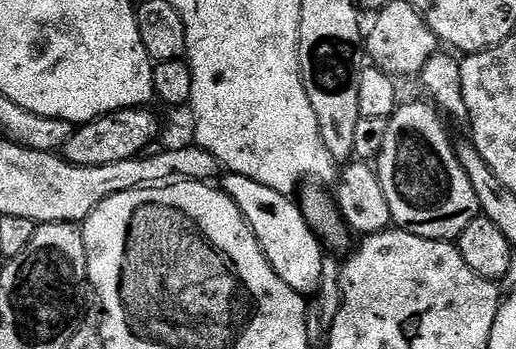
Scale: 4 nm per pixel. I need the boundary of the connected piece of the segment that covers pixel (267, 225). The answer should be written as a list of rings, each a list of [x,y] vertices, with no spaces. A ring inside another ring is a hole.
[[[233,174],[225,177],[227,180],[220,184],[222,191],[227,192],[239,210],[244,214],[248,226],[256,234],[272,270],[292,286],[303,298],[310,298],[317,293],[318,287],[322,285],[324,274],[324,245],[318,236],[308,226],[301,207],[293,204],[290,196],[280,194],[276,190],[268,190],[268,186],[260,186],[260,182],[252,182],[252,178],[235,176]]]

